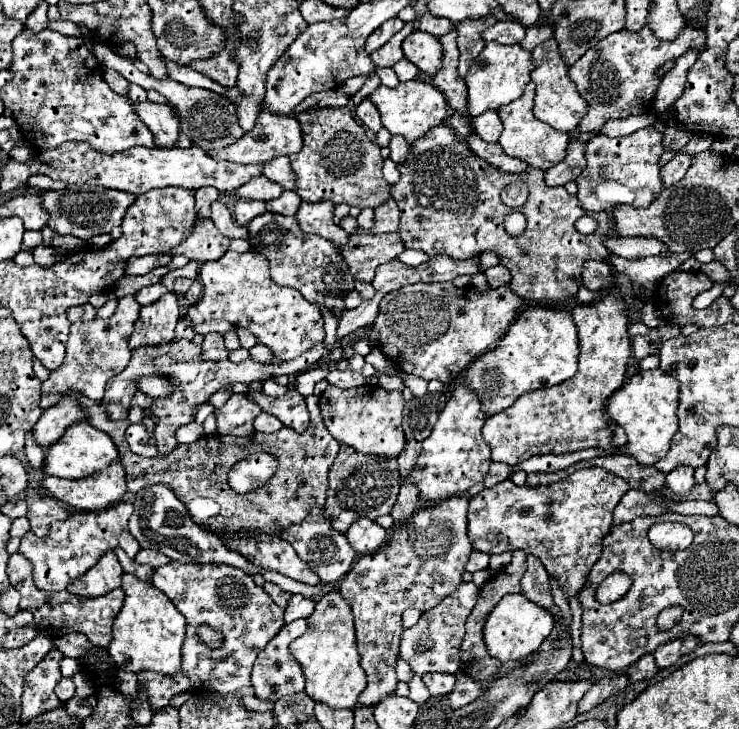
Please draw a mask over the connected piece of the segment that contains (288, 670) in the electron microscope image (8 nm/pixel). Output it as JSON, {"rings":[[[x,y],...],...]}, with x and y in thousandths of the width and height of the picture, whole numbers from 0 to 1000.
{"rings":[[[402,849],[380,860],[380,866],[361,882],[361,888],[348,898],[340,937],[345,945],[345,956],[356,962],[375,962],[396,951],[407,951],[413,945],[413,931],[405,909],[399,909],[399,901],[391,896],[391,882],[410,871],[415,866],[415,849]]]}

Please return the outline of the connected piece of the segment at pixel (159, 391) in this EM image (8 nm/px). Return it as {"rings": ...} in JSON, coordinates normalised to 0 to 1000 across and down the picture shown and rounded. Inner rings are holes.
{"rings":[[[202,514],[202,517],[188,517],[185,520],[185,534],[194,536],[196,542],[212,547],[212,545],[226,545],[237,534],[229,520],[221,520],[221,514]]]}

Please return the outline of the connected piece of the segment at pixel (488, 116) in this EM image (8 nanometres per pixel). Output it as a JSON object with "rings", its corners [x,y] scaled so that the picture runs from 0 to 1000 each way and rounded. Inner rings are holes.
{"rings":[[[656,152],[648,160],[640,160],[640,171],[643,171],[643,182],[662,196],[673,196],[681,174],[678,174],[678,163],[673,158],[673,152]]]}

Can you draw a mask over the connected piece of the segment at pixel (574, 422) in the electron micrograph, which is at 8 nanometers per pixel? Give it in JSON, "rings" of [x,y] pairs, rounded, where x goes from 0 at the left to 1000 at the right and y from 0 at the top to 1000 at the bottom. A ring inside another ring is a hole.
{"rings":[[[816,405],[800,418],[775,424],[775,440],[783,460],[783,509],[778,517],[746,534],[705,542],[686,564],[659,572],[654,602],[664,613],[664,630],[700,638],[721,624],[778,621],[797,613],[835,621],[829,613],[829,591],[824,588],[819,553],[843,528],[848,498],[854,492],[854,465],[848,460],[851,435],[843,410]]]}

